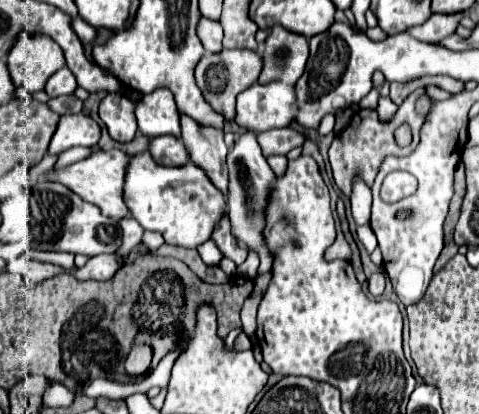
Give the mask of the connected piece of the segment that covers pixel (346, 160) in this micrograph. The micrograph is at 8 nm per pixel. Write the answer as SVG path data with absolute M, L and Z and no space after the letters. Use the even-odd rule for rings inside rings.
M424 88L414 90L404 100L404 104L398 108L398 112L392 116L392 120L388 120L388 122L382 122L378 118L378 112L376 110L360 110L360 120L358 120L358 112L356 112L356 116L350 122L350 126L340 136L334 138L334 142L332 142L332 146L328 150L328 156L330 156L330 166L332 166L334 182L342 190L344 196L350 196L352 194L352 180L356 176L362 178L368 186L372 186L374 184L374 178L378 174L378 168L384 162L384 158L388 158L388 156L408 156L408 154L412 154L416 150L418 140L420 140L420 128L422 128L422 124L426 122L426 116L428 116L428 114L418 114L416 112L416 100L420 96L424 96L424 94L426 94ZM404 122L408 122L412 126L414 140L412 140L412 144L408 148L398 148L396 142L394 142L394 130L400 124L404 124Z

